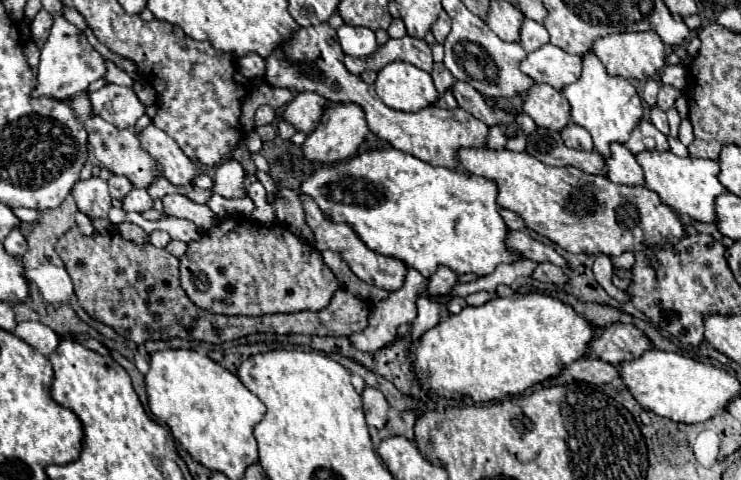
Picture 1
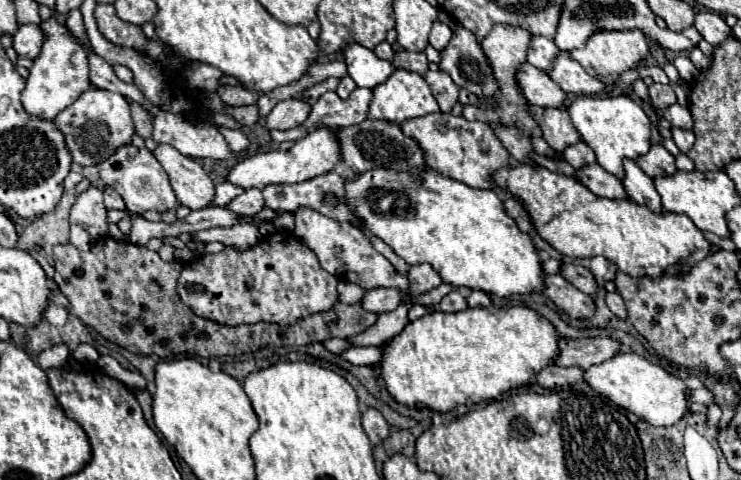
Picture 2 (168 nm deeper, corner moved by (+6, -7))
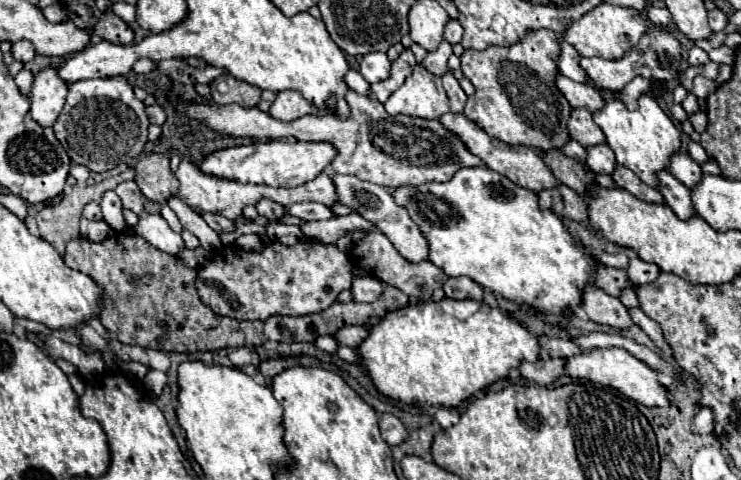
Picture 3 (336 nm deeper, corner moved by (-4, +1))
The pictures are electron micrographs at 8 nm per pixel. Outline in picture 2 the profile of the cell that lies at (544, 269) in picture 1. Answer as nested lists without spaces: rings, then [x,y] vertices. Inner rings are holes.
[[[548,276],[548,290],[544,290],[544,294],[574,320],[590,318],[596,310],[594,300],[566,282],[562,276]]]

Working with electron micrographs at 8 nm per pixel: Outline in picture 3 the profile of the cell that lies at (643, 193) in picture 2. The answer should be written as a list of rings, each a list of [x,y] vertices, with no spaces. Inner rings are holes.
[[[660,170],[658,172],[658,192],[664,196],[664,204],[674,210],[674,214],[682,220],[694,216],[694,208],[690,202],[690,188],[686,188],[682,182],[678,182],[670,172]]]

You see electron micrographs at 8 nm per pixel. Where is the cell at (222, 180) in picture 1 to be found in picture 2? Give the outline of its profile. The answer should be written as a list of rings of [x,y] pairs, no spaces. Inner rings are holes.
[[[250,188],[238,198],[234,198],[228,208],[242,216],[256,216],[262,210],[262,192],[258,188]]]

